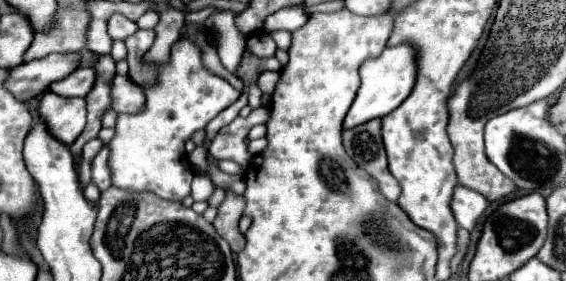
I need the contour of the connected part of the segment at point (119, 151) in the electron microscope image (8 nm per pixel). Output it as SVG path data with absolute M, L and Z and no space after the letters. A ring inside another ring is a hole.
M184 39L172 45L170 61L160 65L158 83L144 87L144 91L146 109L138 115L118 115L116 135L108 143L112 185L120 189L152 191L162 199L182 201L190 195L190 183L194 179L192 167L186 159L184 141L190 139L194 131L204 129L220 111L230 107L242 95L242 91L234 89L222 77L206 71L200 49ZM150 175L160 179L146 179Z

